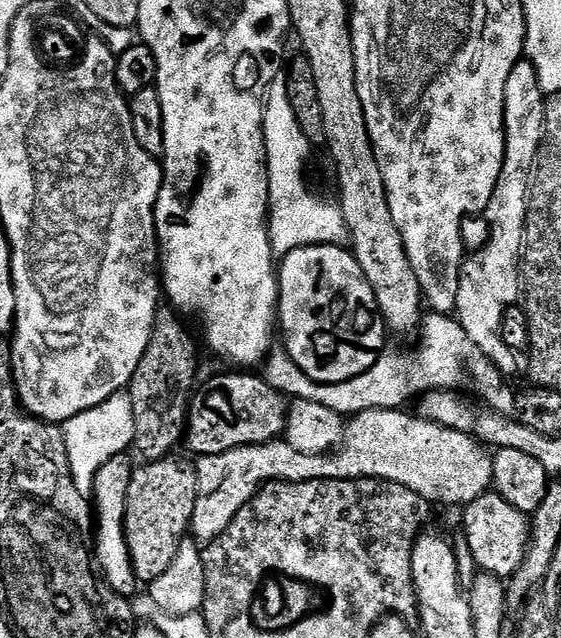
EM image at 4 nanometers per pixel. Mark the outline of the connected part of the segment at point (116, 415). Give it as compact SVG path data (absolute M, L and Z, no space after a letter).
M127 392L115 393L98 407L82 411L69 421L63 422L66 455L70 463L70 471L78 491L85 495L91 494L92 485L100 468L114 455L128 453L134 445L134 407L132 398Z

